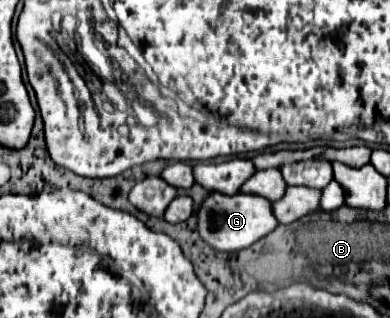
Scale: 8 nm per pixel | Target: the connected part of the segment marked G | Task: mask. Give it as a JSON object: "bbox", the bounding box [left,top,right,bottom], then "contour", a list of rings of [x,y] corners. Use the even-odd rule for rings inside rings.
{"bbox":[197,192,279,252],"contour":[[[219,192],[209,194],[209,198],[201,204],[197,212],[197,222],[199,222],[201,238],[209,246],[221,252],[243,250],[255,244],[257,240],[261,240],[263,236],[267,236],[269,232],[273,232],[279,224],[277,218],[273,216],[273,208],[271,208],[271,202],[267,202],[267,198],[259,198],[253,194],[243,194],[243,192],[235,196],[225,196]]]}

